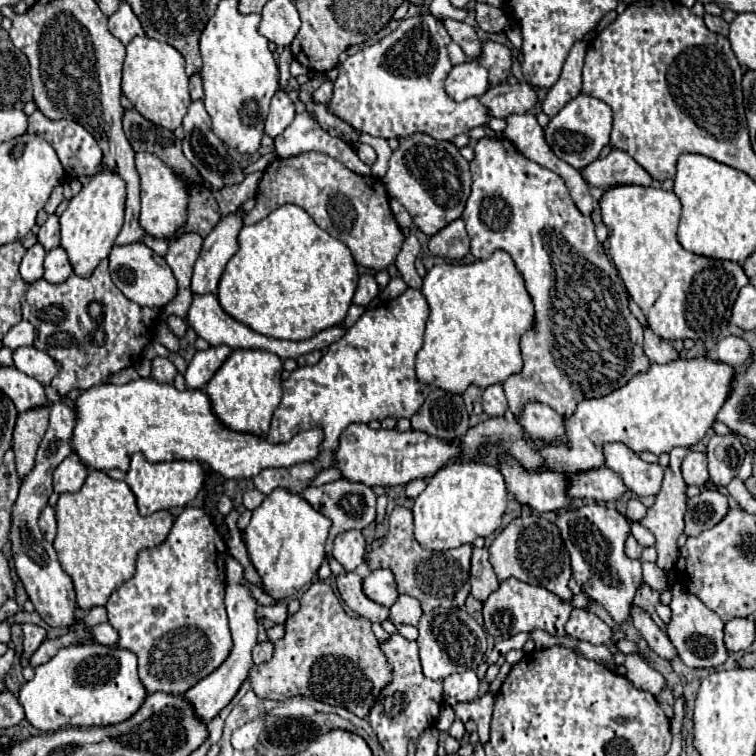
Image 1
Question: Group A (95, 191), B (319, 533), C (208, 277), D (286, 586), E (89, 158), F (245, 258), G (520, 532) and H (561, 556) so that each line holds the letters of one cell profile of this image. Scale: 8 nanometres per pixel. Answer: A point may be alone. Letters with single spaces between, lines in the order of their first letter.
A
B D
C
E
F
G H

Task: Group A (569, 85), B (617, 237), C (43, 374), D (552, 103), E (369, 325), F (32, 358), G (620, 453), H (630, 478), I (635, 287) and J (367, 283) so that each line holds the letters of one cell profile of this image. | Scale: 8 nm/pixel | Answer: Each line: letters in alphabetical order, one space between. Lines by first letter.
A D
B I
C F
E
G H
J

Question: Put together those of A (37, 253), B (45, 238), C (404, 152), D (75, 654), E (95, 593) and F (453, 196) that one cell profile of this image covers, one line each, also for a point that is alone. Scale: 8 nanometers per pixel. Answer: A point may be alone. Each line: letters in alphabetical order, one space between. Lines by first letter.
A
B
C F
D
E

